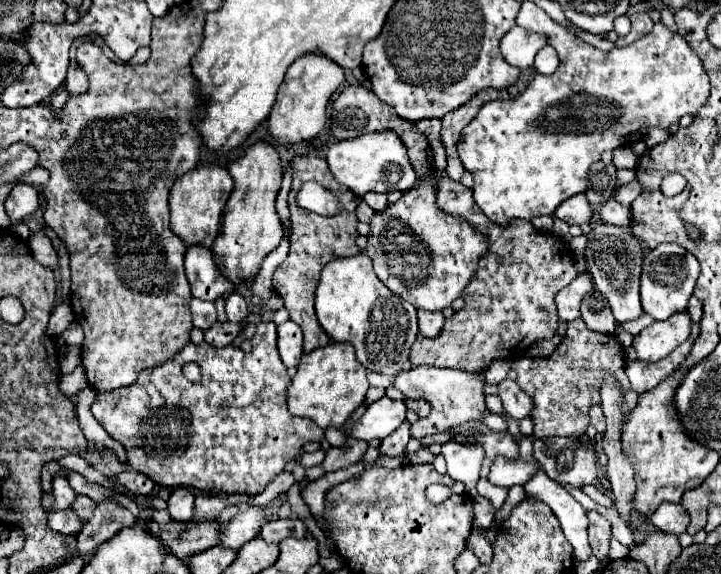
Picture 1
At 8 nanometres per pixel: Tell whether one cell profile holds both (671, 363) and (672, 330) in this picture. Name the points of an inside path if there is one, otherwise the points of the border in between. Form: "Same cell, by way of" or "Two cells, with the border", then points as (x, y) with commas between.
Two cells, with the border (635, 359), (646, 363), (656, 363), (660, 360), (666, 359), (679, 345), (682, 345), (689, 338), (691, 322)

